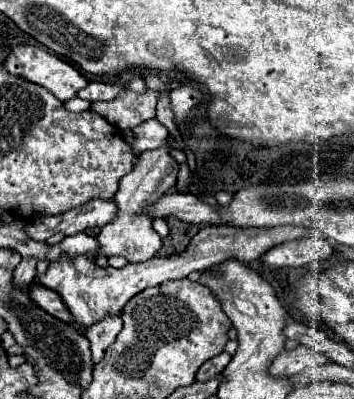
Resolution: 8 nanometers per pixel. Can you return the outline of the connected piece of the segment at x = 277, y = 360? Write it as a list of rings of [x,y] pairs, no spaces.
[[[299,344],[295,350],[283,350],[279,356],[275,356],[273,364],[269,366],[269,374],[271,376],[291,376],[291,374],[305,372],[309,368],[321,366],[325,362],[329,360],[321,352],[315,352]]]

